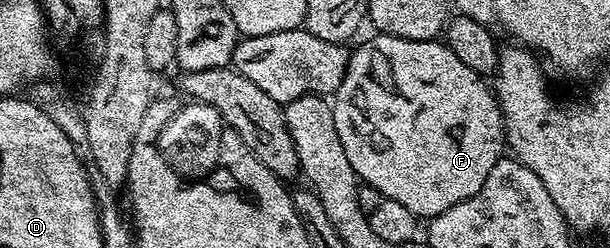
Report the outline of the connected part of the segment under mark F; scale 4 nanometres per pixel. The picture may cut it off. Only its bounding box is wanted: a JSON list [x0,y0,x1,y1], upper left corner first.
[333,33,505,219]

